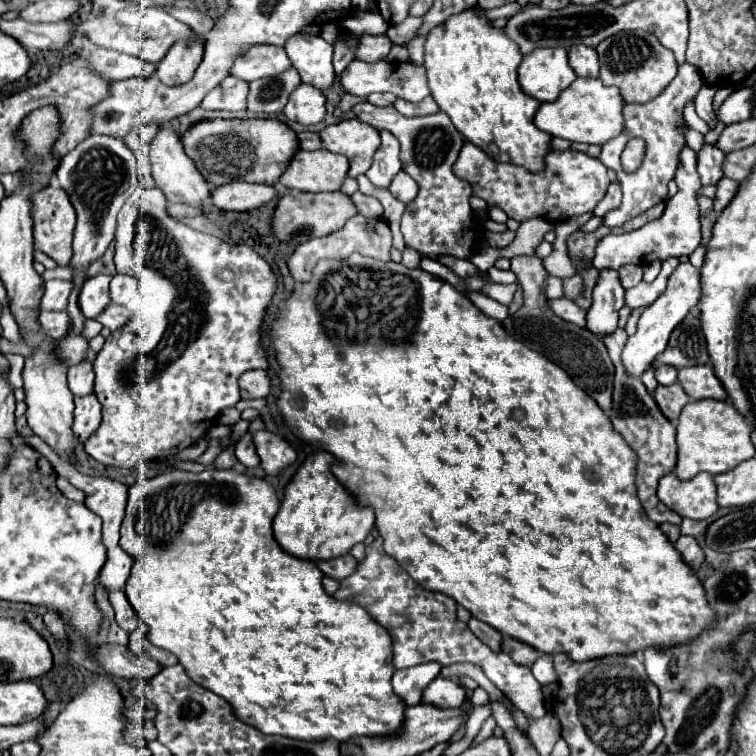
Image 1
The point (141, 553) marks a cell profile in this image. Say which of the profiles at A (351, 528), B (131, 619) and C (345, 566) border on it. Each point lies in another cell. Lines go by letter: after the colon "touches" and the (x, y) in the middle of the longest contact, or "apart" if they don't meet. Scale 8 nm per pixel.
A: touches (279, 544)
B: touches (131, 604)
C: touches (319, 569)

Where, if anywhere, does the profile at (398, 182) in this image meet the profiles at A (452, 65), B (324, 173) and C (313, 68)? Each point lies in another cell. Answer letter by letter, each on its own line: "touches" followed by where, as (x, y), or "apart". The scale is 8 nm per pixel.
A: apart
B: apart
C: apart

